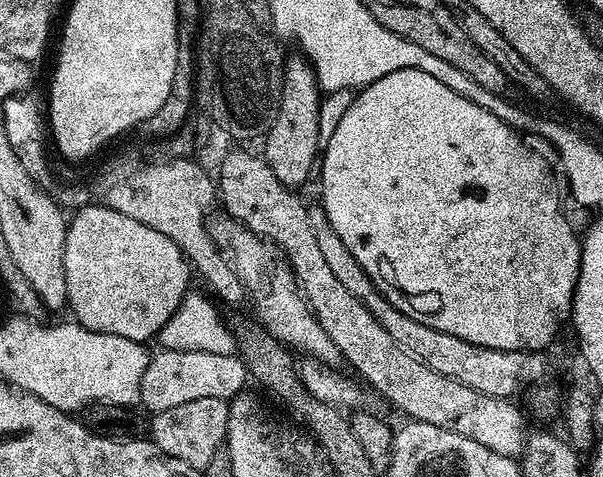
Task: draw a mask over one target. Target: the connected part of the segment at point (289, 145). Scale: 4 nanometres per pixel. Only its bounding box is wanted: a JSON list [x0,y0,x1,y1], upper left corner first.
[265,55,321,191]

